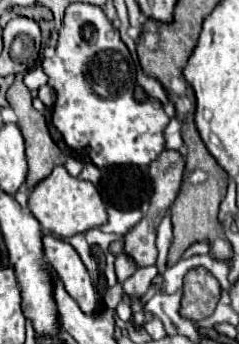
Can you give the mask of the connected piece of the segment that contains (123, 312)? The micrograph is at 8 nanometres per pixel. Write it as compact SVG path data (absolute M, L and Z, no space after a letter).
M149 266L149 268L139 268L131 278L127 278L123 282L123 298L121 298L121 306L117 308L117 314L123 322L129 322L132 317L131 304L133 302L141 302L143 294L147 292L149 284L151 284L151 278L157 274L157 268L155 266Z

